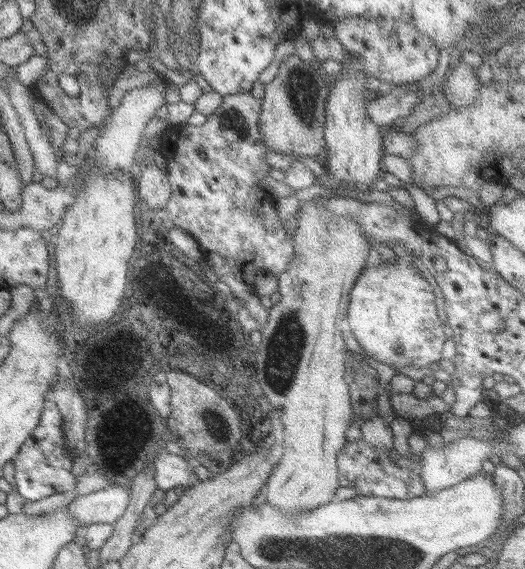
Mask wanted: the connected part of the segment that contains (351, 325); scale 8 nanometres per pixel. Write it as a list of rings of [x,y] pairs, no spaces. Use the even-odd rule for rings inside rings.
[[[398,257],[393,264],[381,261],[376,267],[364,267],[357,276],[349,293],[343,327],[350,330],[357,345],[367,357],[371,357],[376,363],[388,365],[395,374],[400,373],[398,367],[409,367],[409,365],[427,369],[433,361],[438,363],[441,361],[441,347],[447,338],[443,334],[443,322],[435,313],[433,298],[430,286],[422,275],[419,275],[412,262]]]

